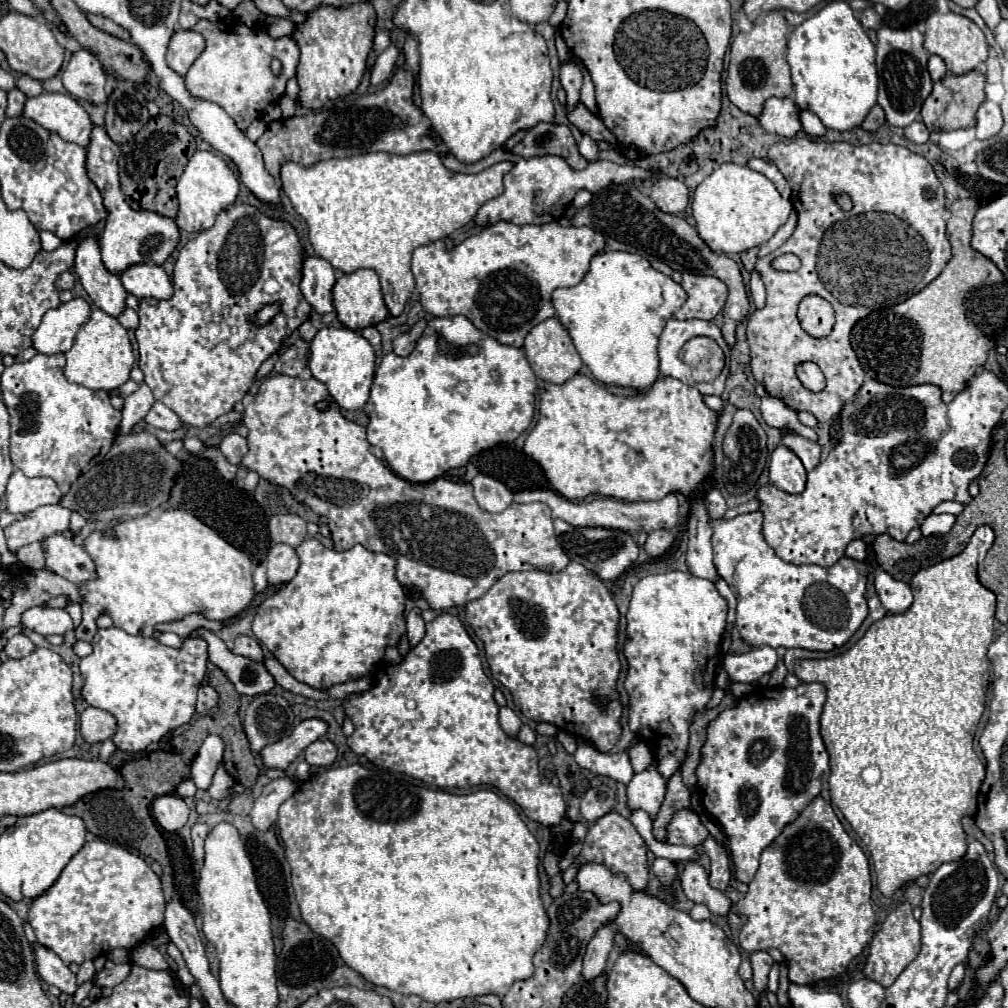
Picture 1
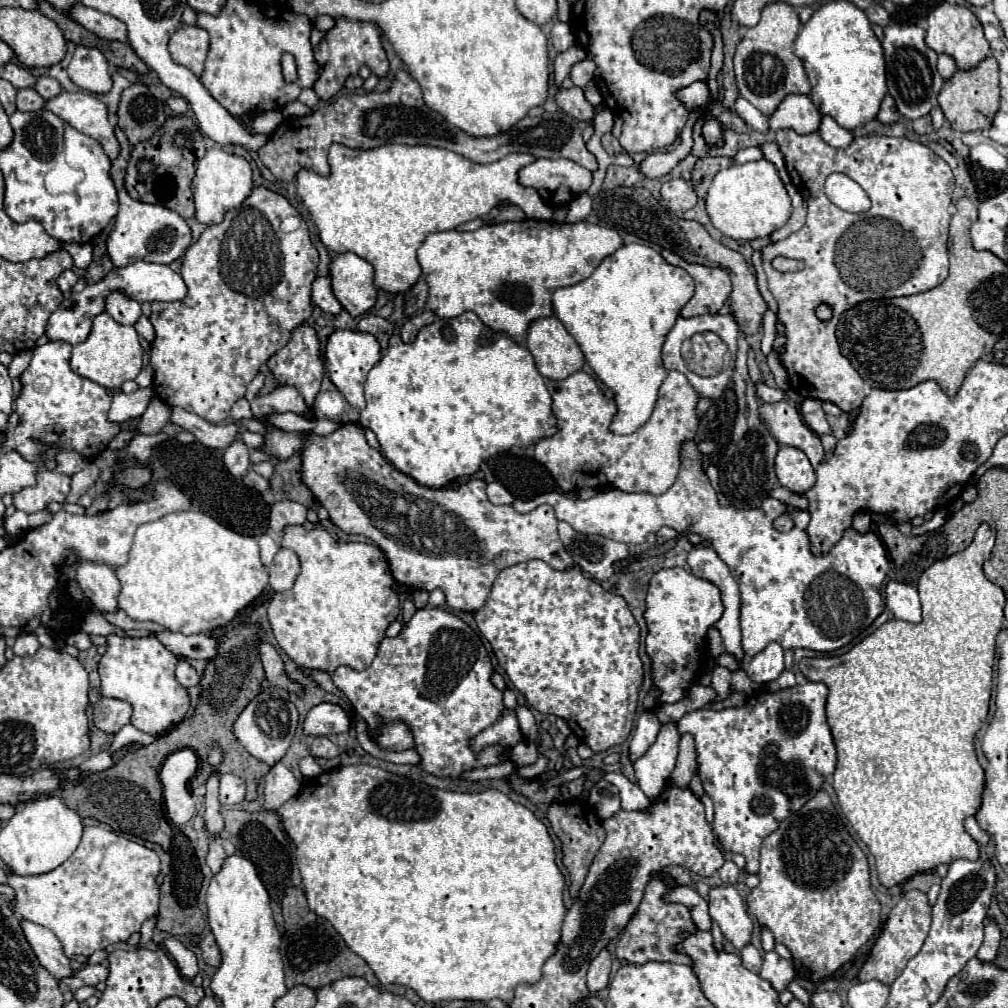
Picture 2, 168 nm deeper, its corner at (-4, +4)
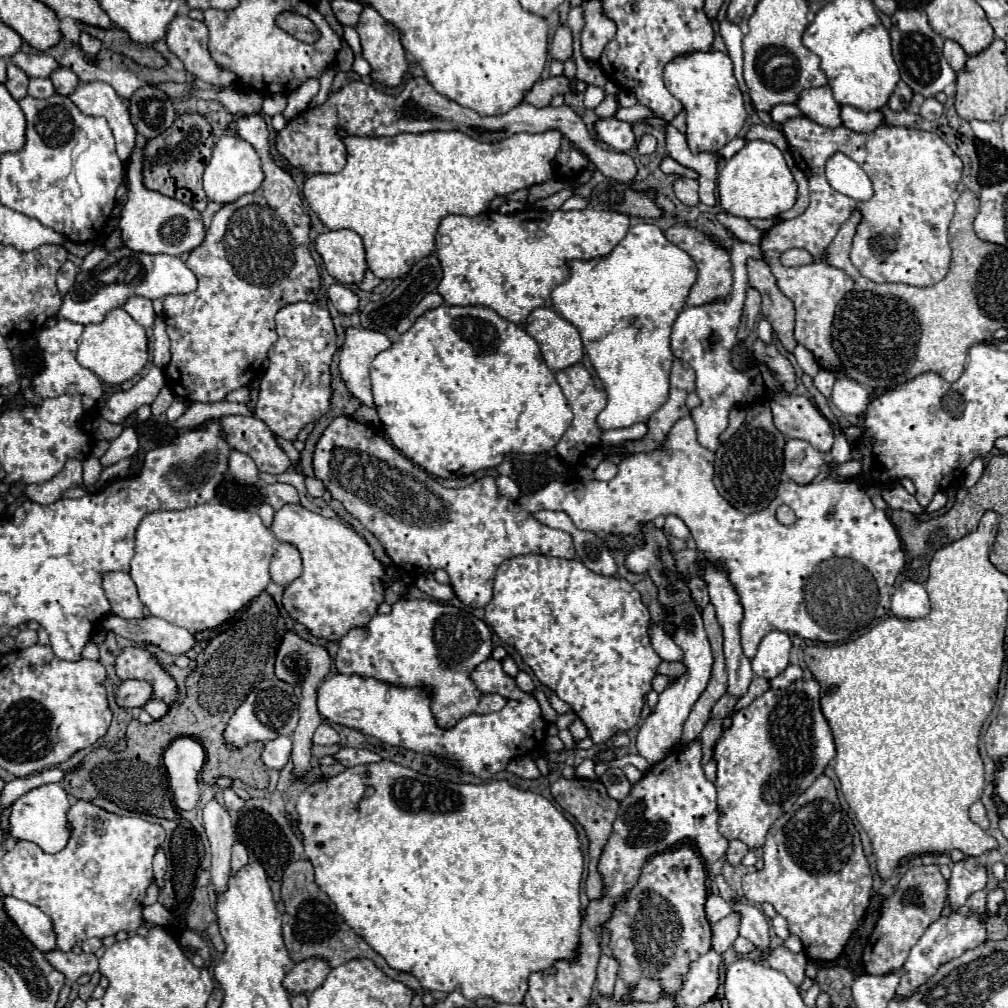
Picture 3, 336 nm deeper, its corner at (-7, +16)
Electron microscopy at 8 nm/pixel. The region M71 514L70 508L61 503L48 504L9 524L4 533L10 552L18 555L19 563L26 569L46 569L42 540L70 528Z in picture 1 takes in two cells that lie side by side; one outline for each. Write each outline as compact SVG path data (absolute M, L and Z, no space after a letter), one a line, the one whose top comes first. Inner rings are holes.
M61 503L48 504L36 508L26 518L9 524L4 528L4 533L10 552L17 554L22 546L64 532L70 528L71 514L70 508Z
M42 541L32 542L32 544L22 546L19 548L17 555L19 563L24 564L26 569L46 569L45 551Z

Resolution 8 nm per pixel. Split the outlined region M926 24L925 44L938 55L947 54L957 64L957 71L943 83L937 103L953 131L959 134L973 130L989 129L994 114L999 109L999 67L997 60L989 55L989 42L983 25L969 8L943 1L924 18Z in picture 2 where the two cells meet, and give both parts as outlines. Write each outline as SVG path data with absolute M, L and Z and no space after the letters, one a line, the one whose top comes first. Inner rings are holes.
M943 1L924 18L926 24L925 44L938 55L947 54L957 64L958 70L972 70L990 54L989 42L983 25L969 8Z
M991 55L972 70L957 70L943 83L937 103L953 131L963 134L973 130L989 129L994 114L999 109L999 84L999 67L997 60Z

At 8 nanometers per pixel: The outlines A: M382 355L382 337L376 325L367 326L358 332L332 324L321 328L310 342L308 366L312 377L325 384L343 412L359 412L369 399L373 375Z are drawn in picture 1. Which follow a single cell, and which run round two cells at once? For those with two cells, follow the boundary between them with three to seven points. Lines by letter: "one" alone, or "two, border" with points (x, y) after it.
A: two, border (359, 331), (370, 343), (378, 358)

